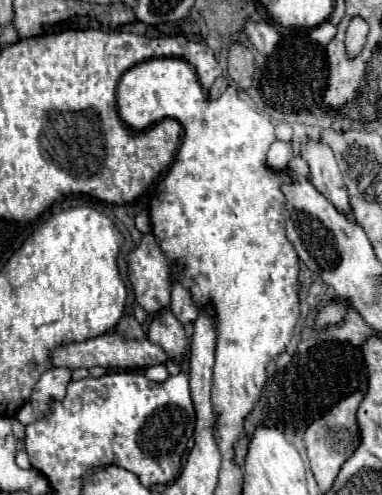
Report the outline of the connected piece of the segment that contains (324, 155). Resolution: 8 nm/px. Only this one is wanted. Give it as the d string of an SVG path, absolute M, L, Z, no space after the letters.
M309 140L303 150L301 156L307 160L309 168L311 168L311 182L313 186L345 216L349 216L351 212L351 204L349 204L349 196L347 196L347 188L343 184L343 176L341 170L335 162L335 156L331 152L331 148L323 142L315 142Z

